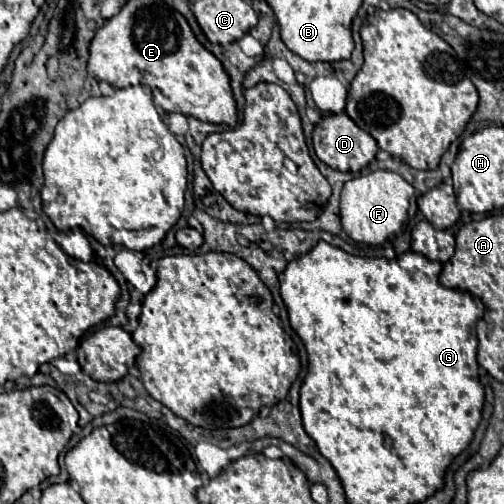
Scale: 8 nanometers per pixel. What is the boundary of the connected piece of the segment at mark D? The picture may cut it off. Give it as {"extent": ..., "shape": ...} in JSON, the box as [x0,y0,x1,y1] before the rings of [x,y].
{"extent":[314,113,378,173],"shape":[[[340,113],[340,115],[328,115],[324,117],[316,129],[314,129],[314,151],[316,151],[316,157],[320,161],[324,161],[326,165],[330,165],[332,169],[338,169],[338,171],[350,171],[350,173],[358,173],[362,171],[364,167],[368,167],[368,163],[376,157],[378,153],[378,143],[376,139],[366,133],[364,129],[360,129],[346,113]]]}

